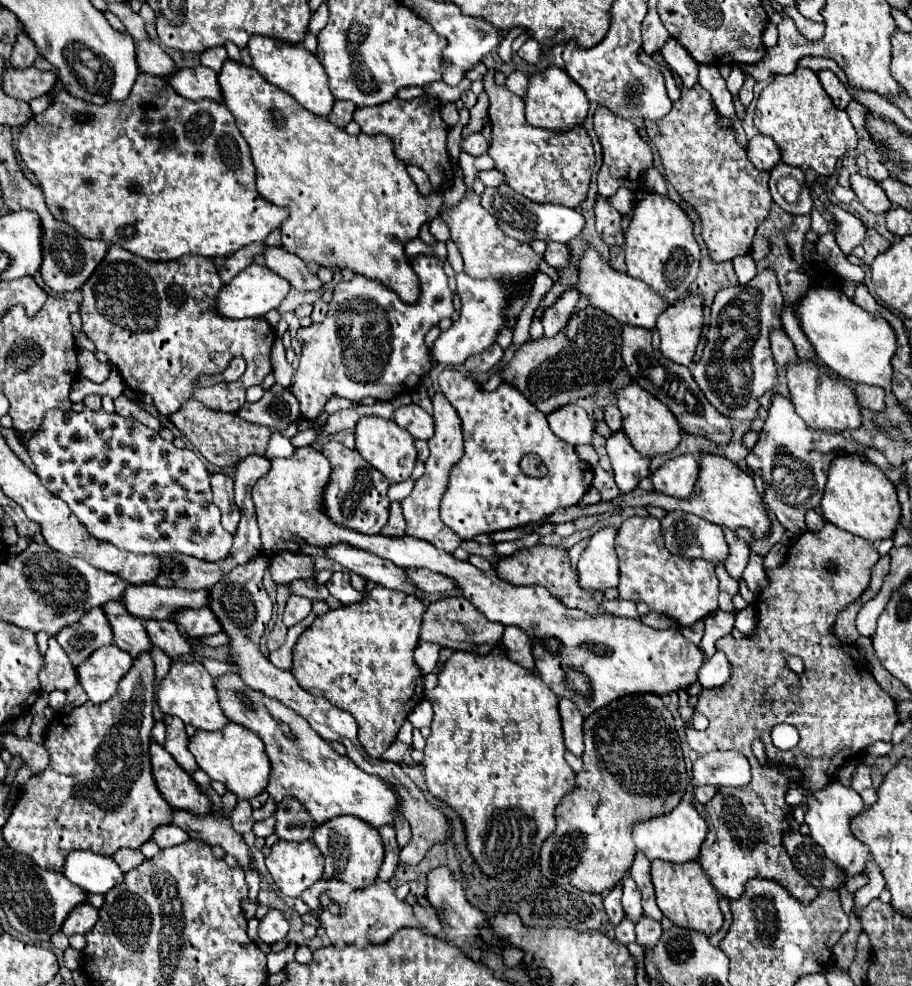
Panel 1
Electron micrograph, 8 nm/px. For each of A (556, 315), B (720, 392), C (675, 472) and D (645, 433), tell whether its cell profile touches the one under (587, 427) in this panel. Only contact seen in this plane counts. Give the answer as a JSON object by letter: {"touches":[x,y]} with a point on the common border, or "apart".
{"A":"apart","B":"apart","C":"apart","D":"apart"}

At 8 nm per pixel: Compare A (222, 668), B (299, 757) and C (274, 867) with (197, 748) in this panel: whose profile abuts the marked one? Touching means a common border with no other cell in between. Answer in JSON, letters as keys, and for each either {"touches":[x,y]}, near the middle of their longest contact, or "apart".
{"A":"apart","B":{"touches":[264,748]},"C":"apart"}

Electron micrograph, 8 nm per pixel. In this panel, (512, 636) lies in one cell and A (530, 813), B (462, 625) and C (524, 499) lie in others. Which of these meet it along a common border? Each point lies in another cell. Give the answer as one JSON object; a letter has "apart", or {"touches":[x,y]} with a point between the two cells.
{"A":{"touches":[516,662]},"B":{"touches":[502,636]},"C":"apart"}

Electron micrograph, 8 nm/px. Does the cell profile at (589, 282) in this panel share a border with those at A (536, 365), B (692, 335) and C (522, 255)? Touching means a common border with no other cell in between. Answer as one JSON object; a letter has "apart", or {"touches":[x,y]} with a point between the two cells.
{"A":{"touches":[607,313]},"B":{"touches":[661,313]},"C":"apart"}

